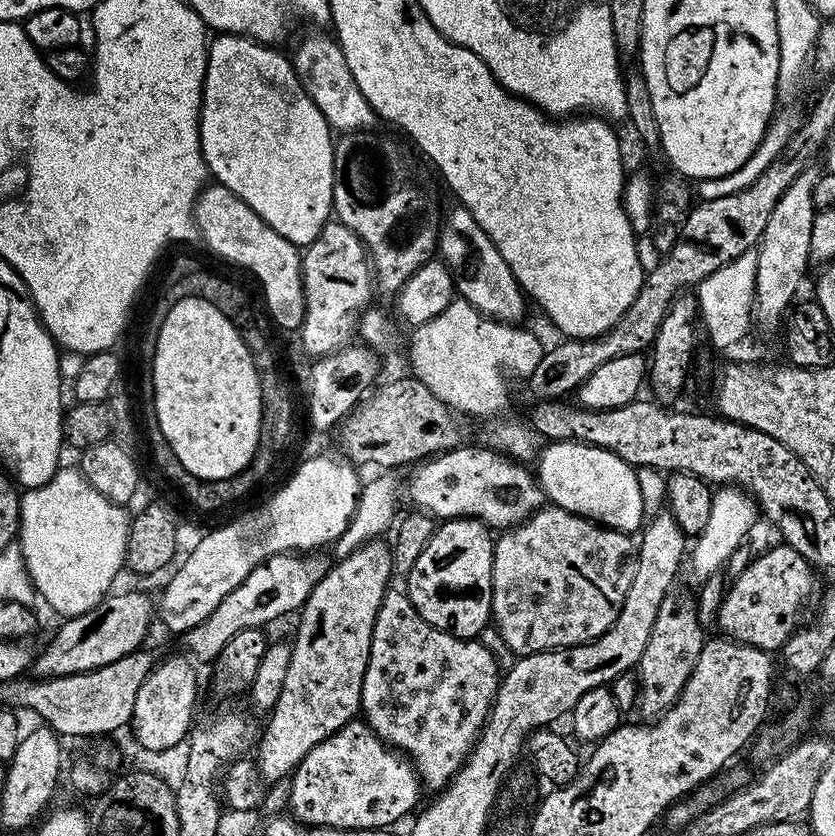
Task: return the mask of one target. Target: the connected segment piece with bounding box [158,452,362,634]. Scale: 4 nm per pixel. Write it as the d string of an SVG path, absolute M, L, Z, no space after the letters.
M324 452L321 456L312 456L297 466L296 473L284 485L280 484L275 489L272 509L266 518L268 526L262 535L250 534L251 532L242 528L235 521L213 527L213 532L206 533L189 550L184 565L169 578L168 585L165 586L164 593L160 596L160 602L158 598L158 620L161 620L172 632L186 633L194 626L206 622L206 618L210 618L210 614L214 614L218 602L222 602L222 598L226 598L226 594L230 594L230 590L237 588L246 578L246 574L250 574L250 570L254 570L254 566L258 566L263 560L268 559L265 552L270 552L273 556L277 556L280 552L308 554L313 550L323 549L320 548L323 544L335 545L338 537L343 534L348 523L352 521L356 503L360 497L362 479L360 480L360 476L356 472L360 473L357 465L353 464L351 460L345 459L343 455L331 456L330 453Z

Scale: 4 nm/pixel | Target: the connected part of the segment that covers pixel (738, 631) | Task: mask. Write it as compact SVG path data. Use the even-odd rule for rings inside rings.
M776 542L757 560L752 560L736 576L736 581L724 592L718 627L725 637L739 640L763 652L776 654L792 637L801 623L800 611L812 596L814 568L798 550L783 542Z

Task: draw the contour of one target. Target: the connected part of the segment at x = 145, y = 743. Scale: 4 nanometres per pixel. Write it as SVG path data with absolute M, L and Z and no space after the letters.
M170 656L157 663L147 676L134 702L131 730L135 742L148 752L168 752L185 743L194 724L192 716L198 696L195 665L185 656Z

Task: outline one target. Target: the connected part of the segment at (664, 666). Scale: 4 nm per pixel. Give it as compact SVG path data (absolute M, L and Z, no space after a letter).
M678 592L669 595L664 600L661 609L658 610L658 616L654 620L654 627L650 630L649 641L646 642L646 650L643 651L642 658L639 660L636 672L640 681L640 699L638 701L638 710L645 716L645 719L653 719L671 708L674 701L680 696L685 682L689 680L690 674L697 665L698 655L704 648L706 639L705 629L699 624L696 614L696 602L693 597L686 597Z

